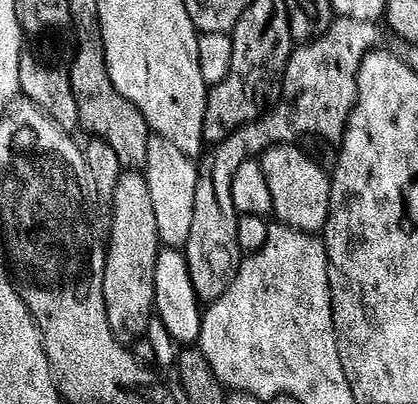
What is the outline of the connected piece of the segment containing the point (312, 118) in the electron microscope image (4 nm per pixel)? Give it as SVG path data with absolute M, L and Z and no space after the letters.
M334 18L327 34L294 50L289 58L289 67L283 76L284 98L255 122L240 127L233 135L228 135L222 143L216 144L204 156L205 164L200 164L199 185L195 191L195 222L191 225L191 237L183 248L187 265L191 269L191 283L195 285L195 293L201 298L202 304L208 305L213 300L223 297L223 293L231 289L231 281L235 281L241 268L243 252L239 245L239 216L235 209L235 201L231 201L231 181L235 181L235 169L239 169L243 161L257 159L272 147L296 144L307 135L322 135L324 139L340 140L349 125L353 107L357 104L357 78L361 62L368 57L369 52L382 46L381 29L376 23Z

